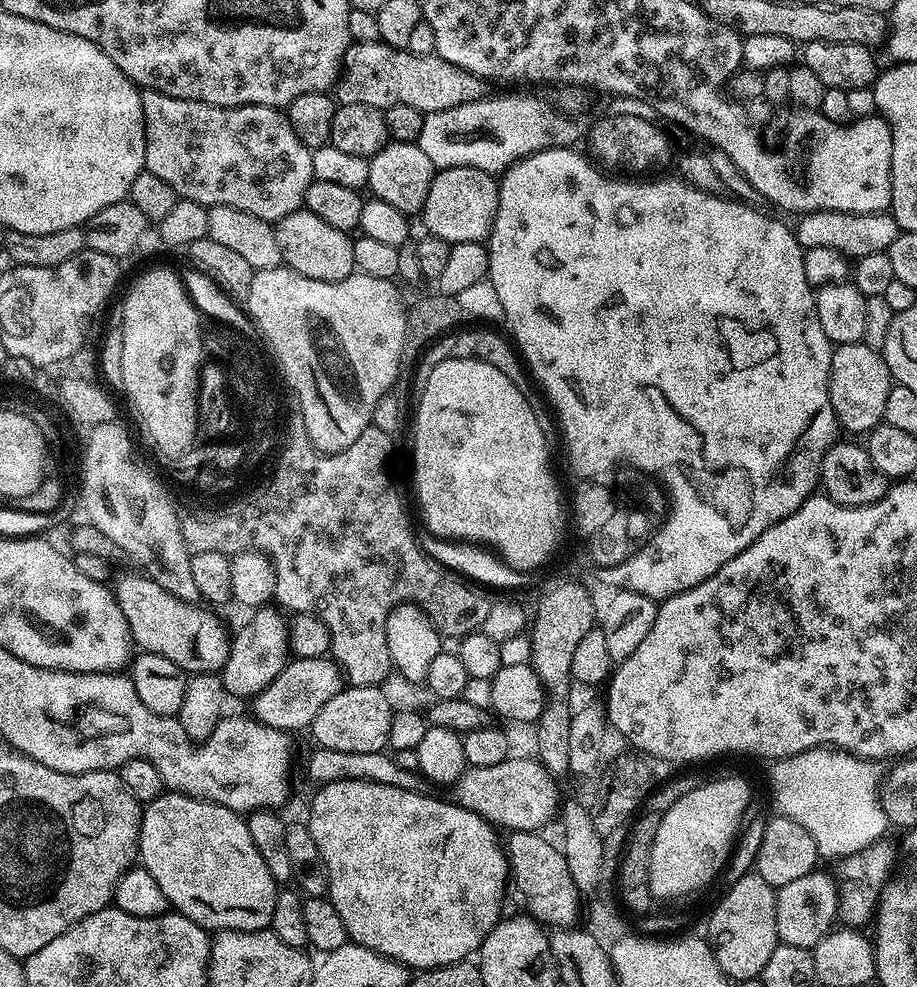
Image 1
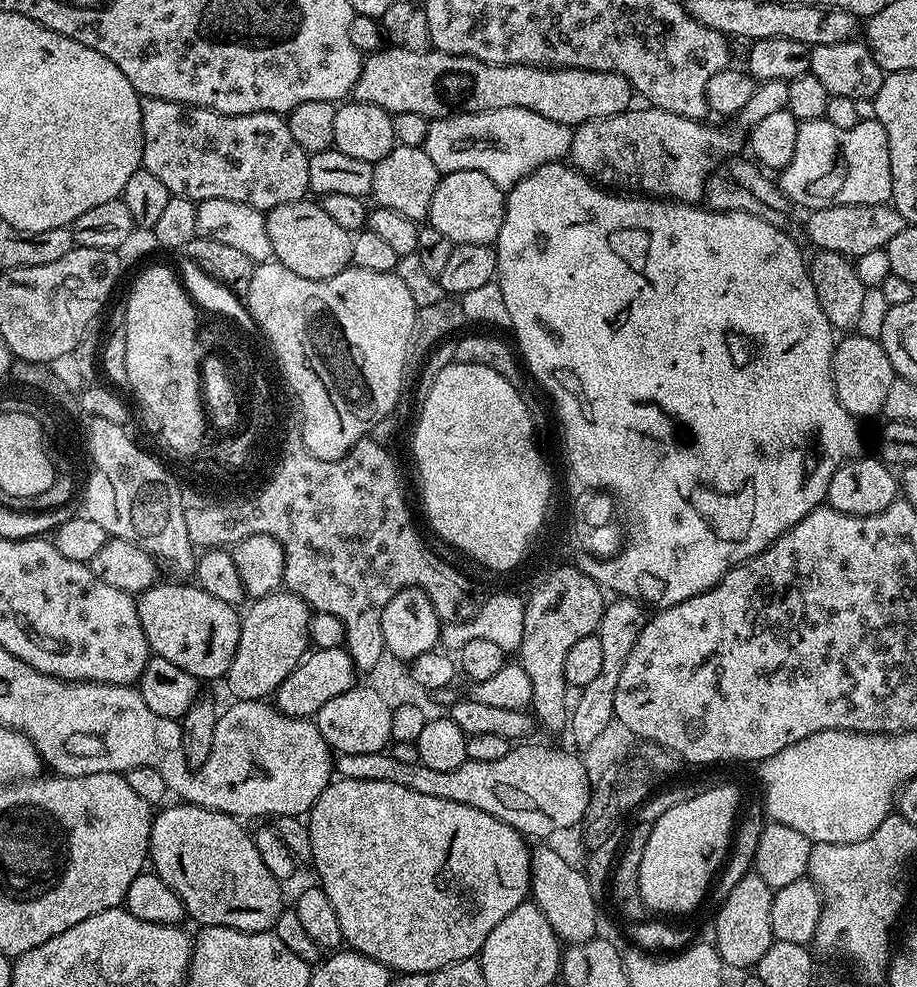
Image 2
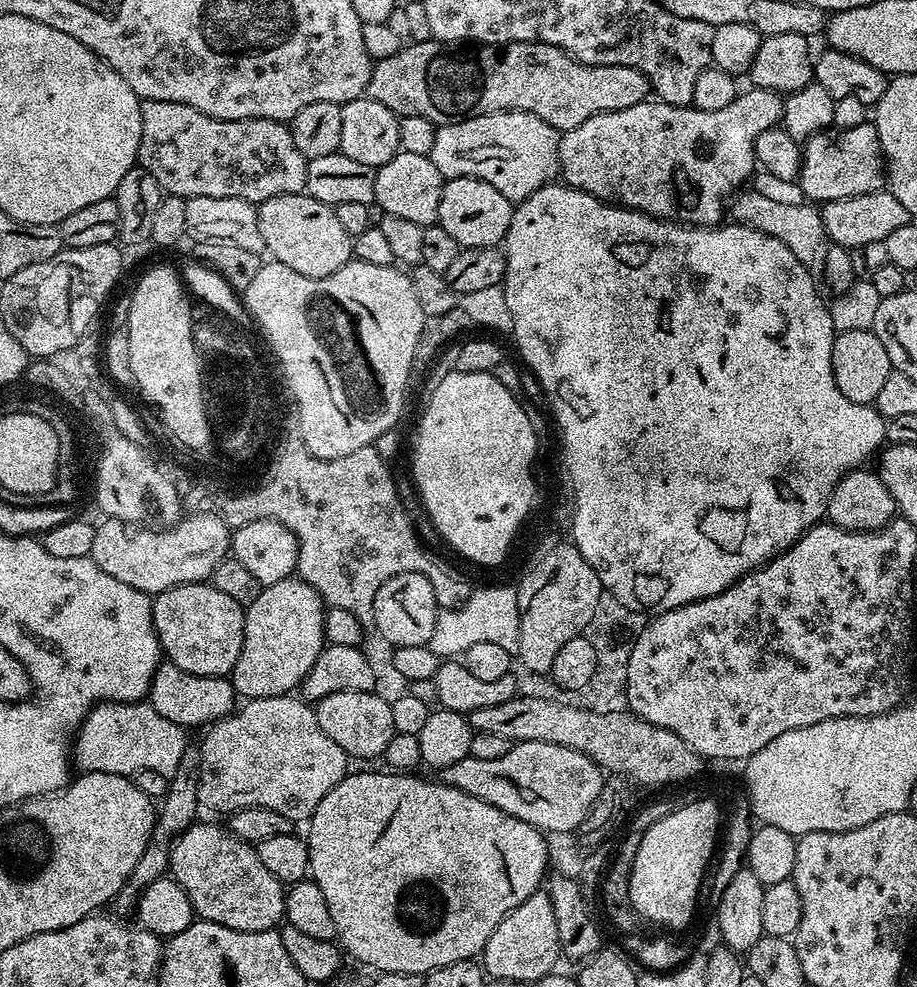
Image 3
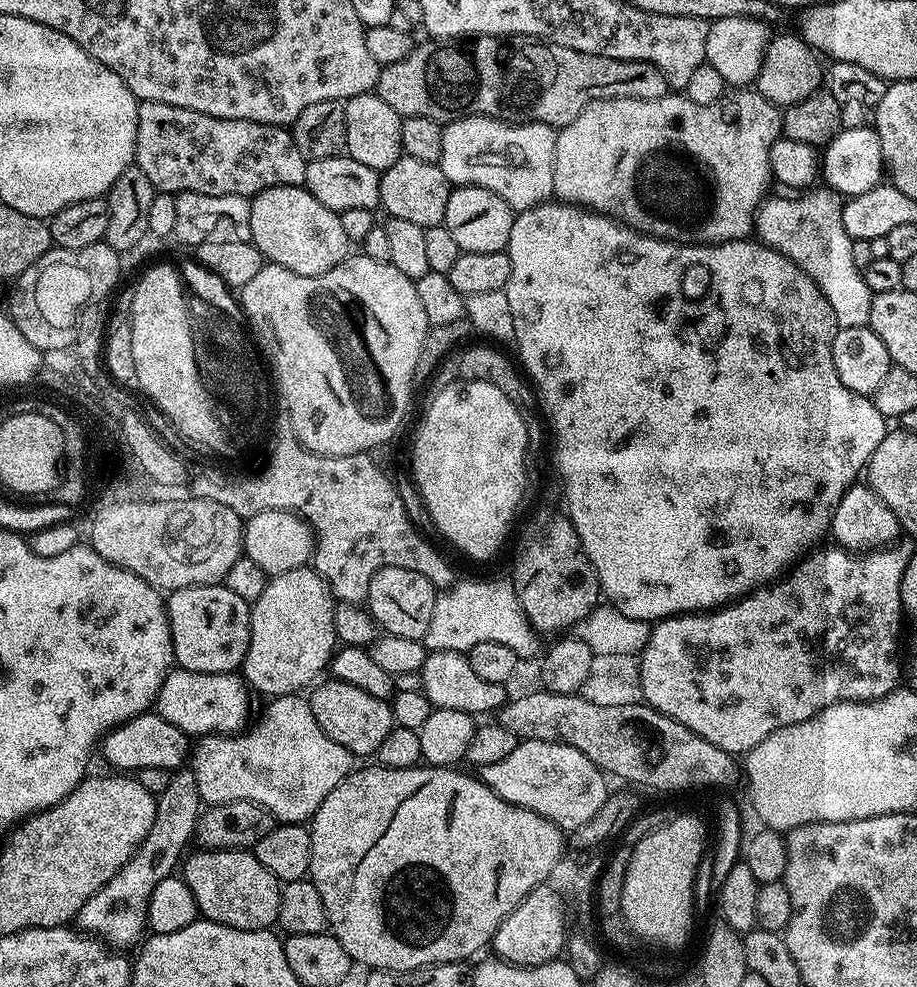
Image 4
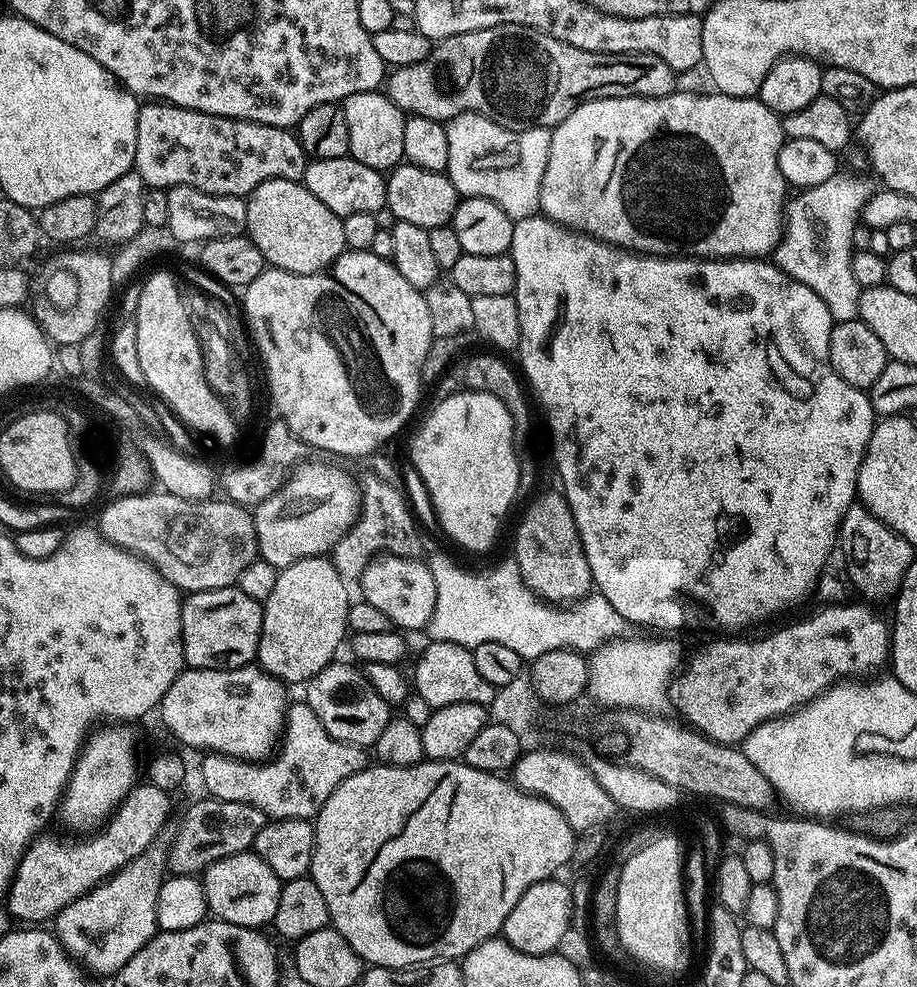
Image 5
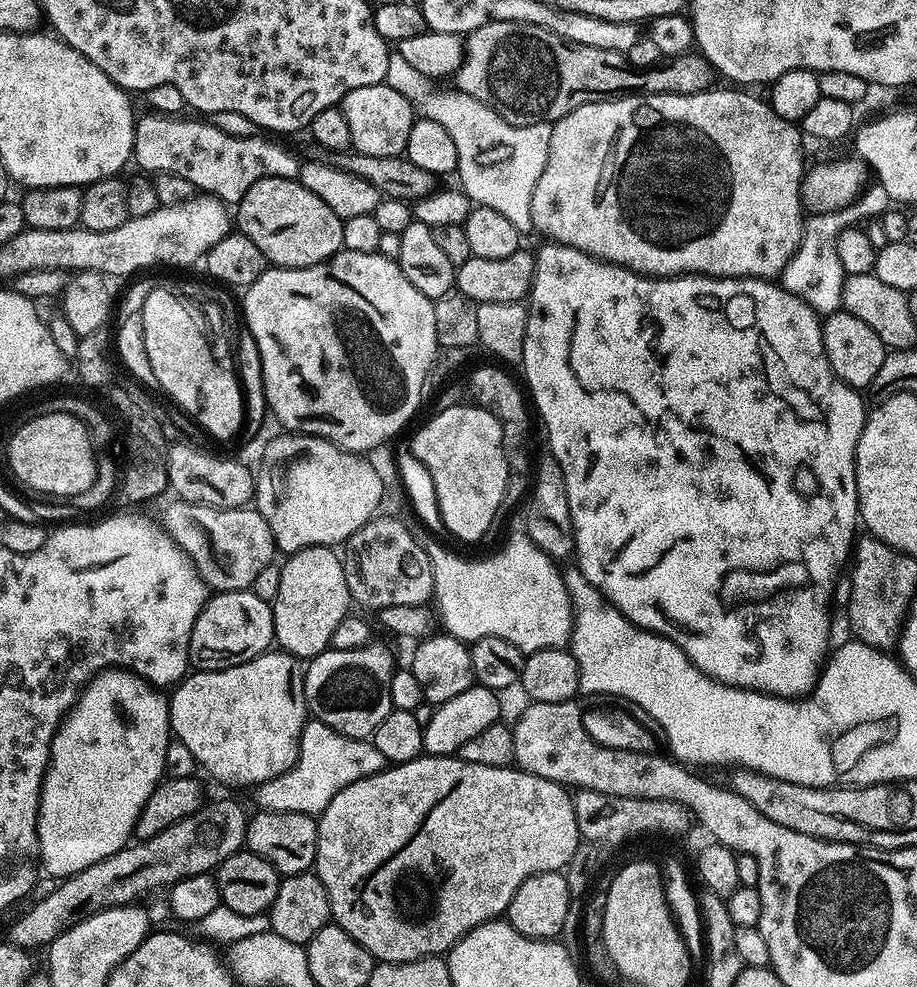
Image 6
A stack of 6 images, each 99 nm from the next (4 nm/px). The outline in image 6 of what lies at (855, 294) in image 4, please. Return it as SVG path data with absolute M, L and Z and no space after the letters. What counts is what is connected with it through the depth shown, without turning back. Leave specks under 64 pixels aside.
M872 182L844 208L836 212L817 212L809 215L804 222L804 233L798 250L782 273L782 287L790 294L805 300L821 317L841 311L845 275L842 262L838 258L838 236L847 228L859 225L869 218L879 217L887 212L889 207L890 197L884 187L878 182Z

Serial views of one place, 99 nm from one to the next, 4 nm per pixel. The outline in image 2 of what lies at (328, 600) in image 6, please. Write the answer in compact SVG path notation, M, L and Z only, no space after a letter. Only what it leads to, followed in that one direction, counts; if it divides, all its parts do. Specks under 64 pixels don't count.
M287 590L253 599L247 608L248 613L243 613L240 622L238 650L234 662L230 662L226 683L236 700L264 700L276 693L309 651L310 609L305 600Z

